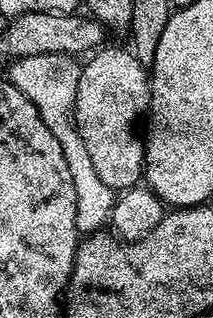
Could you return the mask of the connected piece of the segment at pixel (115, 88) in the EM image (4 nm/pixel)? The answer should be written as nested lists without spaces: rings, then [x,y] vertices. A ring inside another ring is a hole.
[[[103,47],[87,59],[91,59],[90,61],[81,65],[73,117],[74,123],[78,125],[80,138],[84,140],[85,149],[92,158],[93,169],[101,181],[113,190],[135,187],[143,179],[146,163],[146,146],[140,132],[138,136],[137,124],[141,116],[143,119],[150,102],[150,81],[147,69],[136,59],[133,51],[123,48]]]

